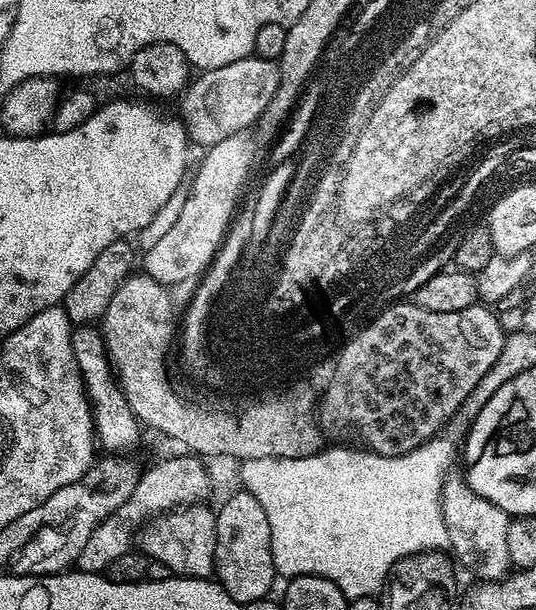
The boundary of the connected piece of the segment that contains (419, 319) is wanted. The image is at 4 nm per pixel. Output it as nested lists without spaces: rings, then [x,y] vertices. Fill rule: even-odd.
[[[401,301],[395,305],[395,310],[387,310],[375,316],[369,327],[363,331],[356,331],[353,339],[340,351],[340,356],[334,359],[335,369],[333,380],[329,387],[322,391],[324,400],[318,403],[318,422],[320,430],[332,441],[348,441],[344,439],[357,439],[359,446],[365,451],[372,451],[375,455],[405,455],[414,449],[418,449],[429,439],[432,439],[444,430],[446,424],[452,418],[459,406],[466,401],[474,387],[482,377],[489,372],[490,367],[497,361],[502,351],[506,336],[506,328],[500,324],[500,319],[495,315],[493,308],[488,305],[477,305],[458,309],[458,313],[434,313],[431,309],[422,309],[417,303]]]

